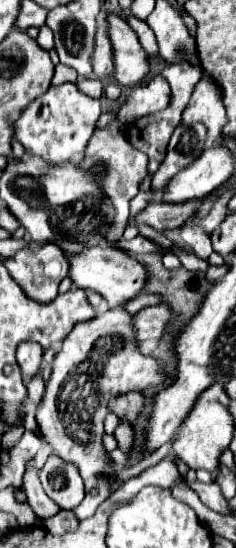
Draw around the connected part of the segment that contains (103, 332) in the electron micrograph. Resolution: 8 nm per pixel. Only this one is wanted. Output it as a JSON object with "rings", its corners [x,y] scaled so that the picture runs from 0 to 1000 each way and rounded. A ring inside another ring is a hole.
{"rings":[[[462,564],[360,589],[318,593],[225,655],[216,688],[148,754],[174,801],[233,823],[233,830],[318,845],[352,870],[360,911],[318,929],[301,929],[326,947],[386,943],[386,936],[403,936],[436,911],[453,911],[479,896],[470,845],[445,834],[428,805],[436,765],[462,754],[462,728],[538,714],[674,706],[708,695],[674,659],[606,648],[581,637],[555,586],[564,575],[547,575],[530,564]],[[386,721],[419,724],[411,739],[386,739]]]}

